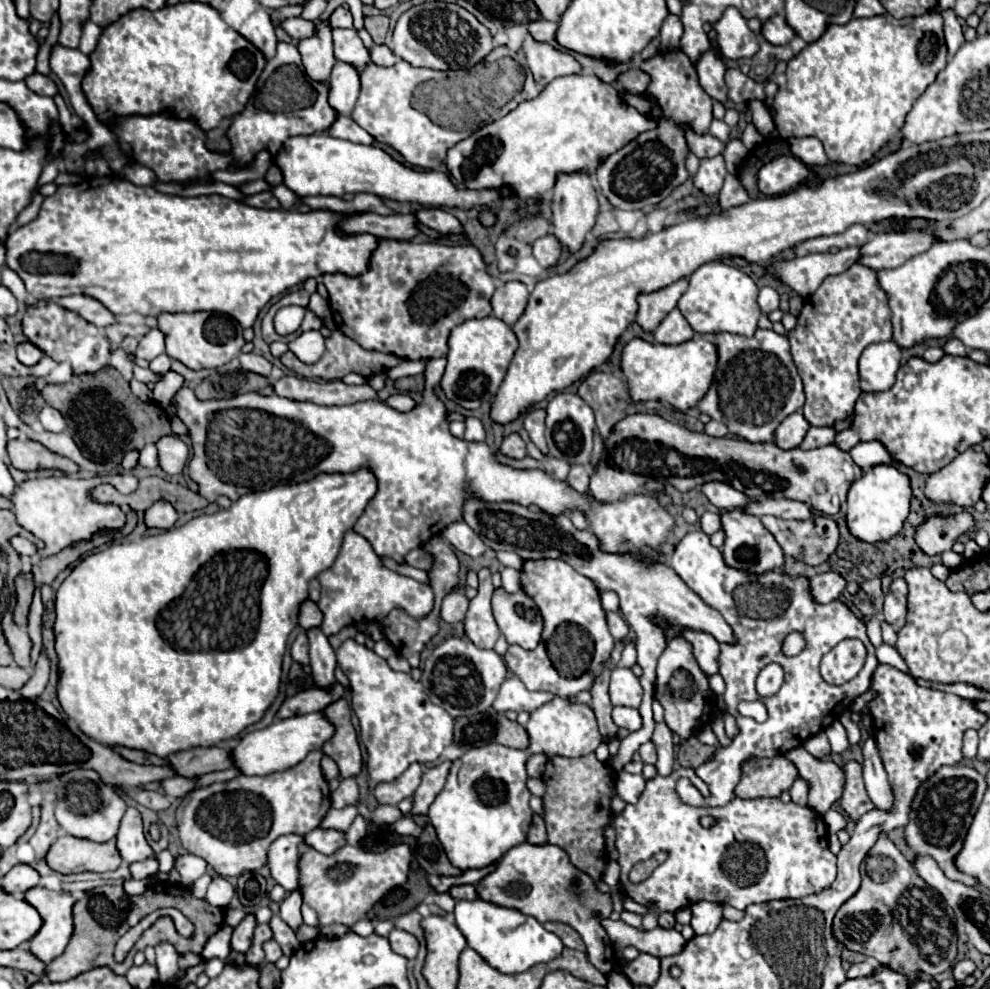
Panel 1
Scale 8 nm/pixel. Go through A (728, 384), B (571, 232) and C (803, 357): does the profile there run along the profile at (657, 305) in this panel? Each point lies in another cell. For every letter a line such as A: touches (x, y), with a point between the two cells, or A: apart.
A: apart
B: apart
C: apart

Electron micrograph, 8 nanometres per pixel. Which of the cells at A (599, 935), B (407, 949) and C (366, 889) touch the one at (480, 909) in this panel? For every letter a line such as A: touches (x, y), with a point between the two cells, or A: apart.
A: touches (510, 908)
B: apart
C: apart

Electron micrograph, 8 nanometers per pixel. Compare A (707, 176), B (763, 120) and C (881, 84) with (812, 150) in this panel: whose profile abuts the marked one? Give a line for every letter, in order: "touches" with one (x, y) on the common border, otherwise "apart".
A: apart
B: apart
C: touches (817, 138)

